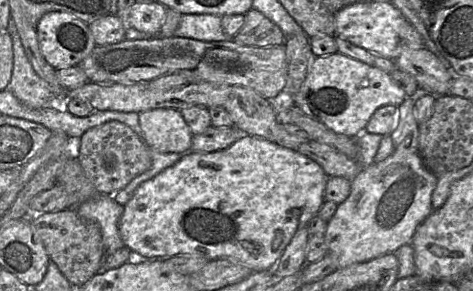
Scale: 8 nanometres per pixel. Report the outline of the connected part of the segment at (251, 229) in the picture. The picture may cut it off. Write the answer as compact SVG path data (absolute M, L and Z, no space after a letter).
M239 134L238 139L224 150L209 153L189 151L173 166L166 168L153 178L141 183L133 193L131 199L124 205L124 211L119 222L120 237L136 258L162 259L176 255L194 255L207 259L228 259L242 264L252 272L273 270L291 239L304 226L308 226L325 201L325 187L328 175L323 168L309 157L292 149L282 147L264 138Z

